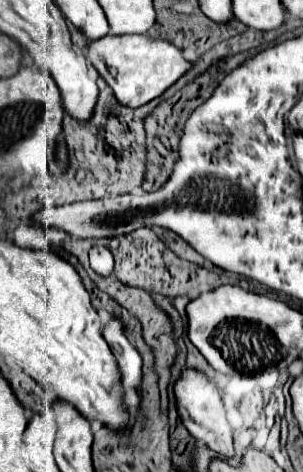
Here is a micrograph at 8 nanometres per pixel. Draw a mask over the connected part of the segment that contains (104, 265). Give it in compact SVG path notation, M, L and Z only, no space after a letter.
M92 246L90 248L90 266L98 272L98 274L112 274L114 268L114 258L110 254L110 250L106 246Z

